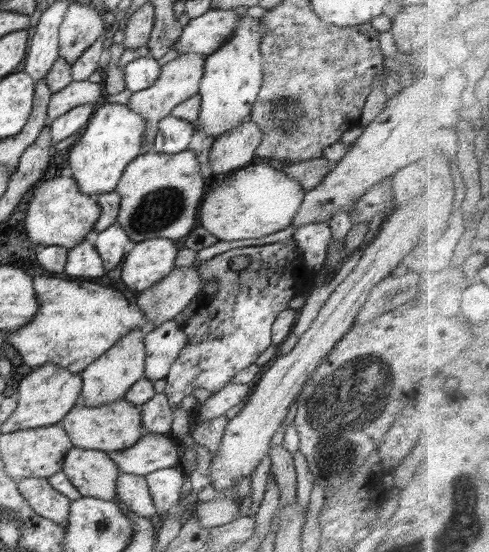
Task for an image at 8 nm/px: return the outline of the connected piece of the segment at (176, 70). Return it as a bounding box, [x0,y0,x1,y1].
[126,53,205,154]

